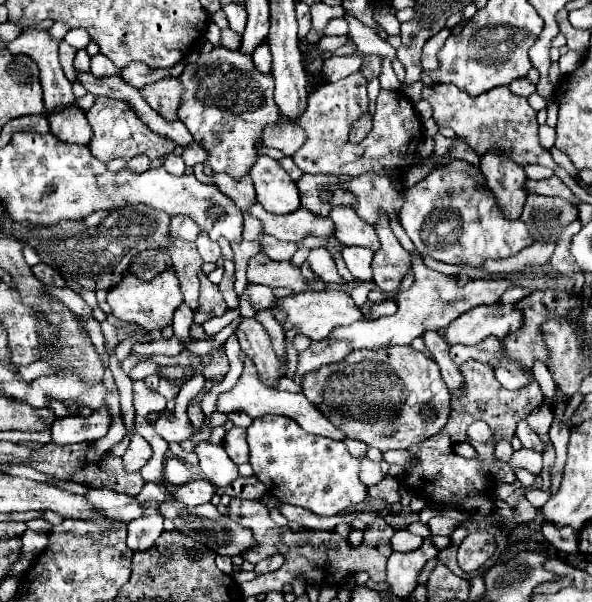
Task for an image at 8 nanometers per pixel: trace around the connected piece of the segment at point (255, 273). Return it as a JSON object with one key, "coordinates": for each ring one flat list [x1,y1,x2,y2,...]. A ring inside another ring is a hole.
{"coordinates":[[255,254,247,262,247,280,251,284,265,284,271,288,291,288,293,292,303,290,323,290,323,282,317,278,315,284,307,286,299,274,299,268,291,266,291,262,273,262,265,254]]}

